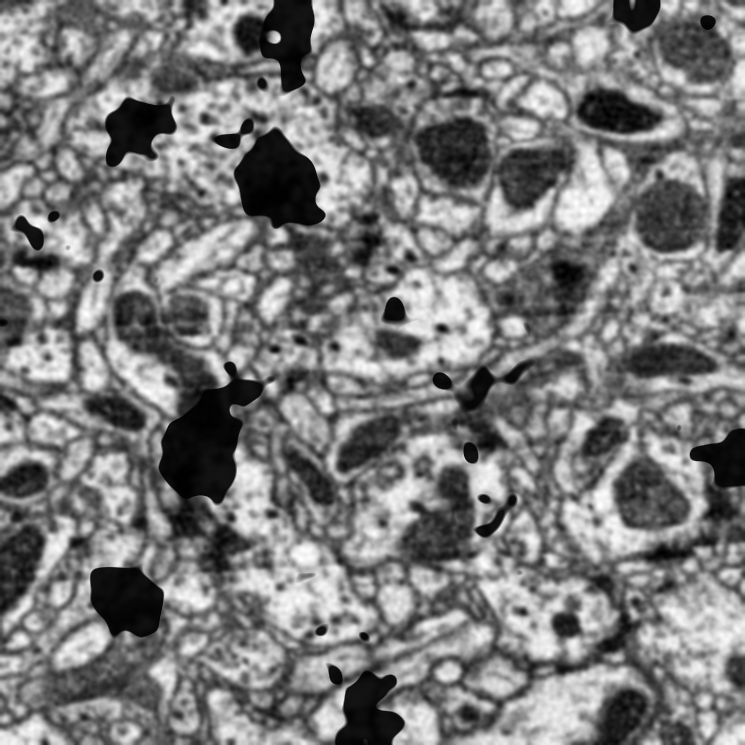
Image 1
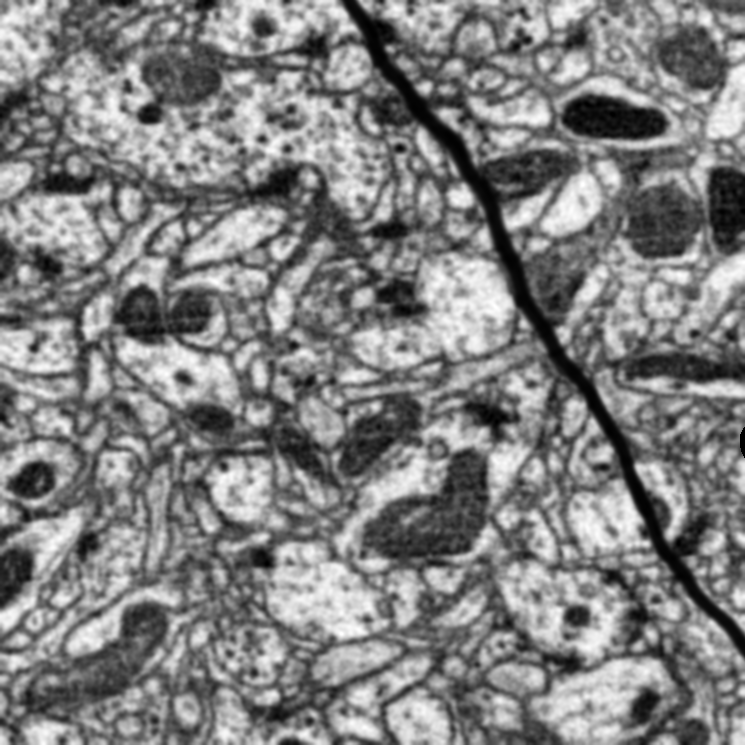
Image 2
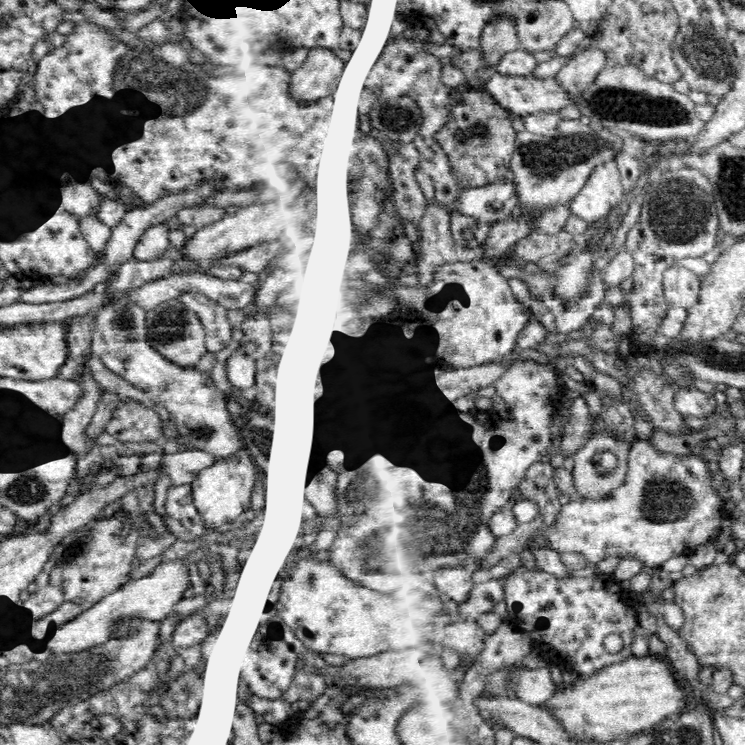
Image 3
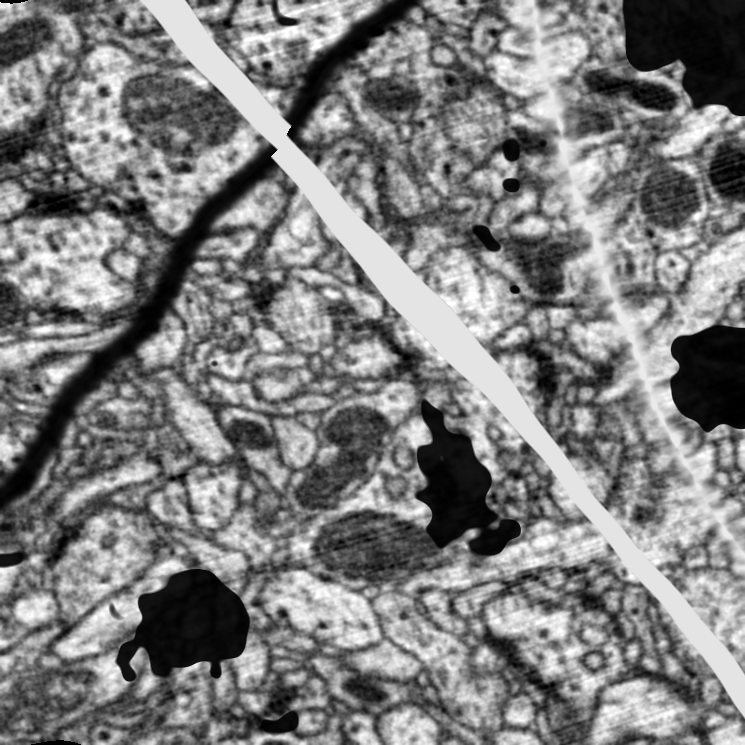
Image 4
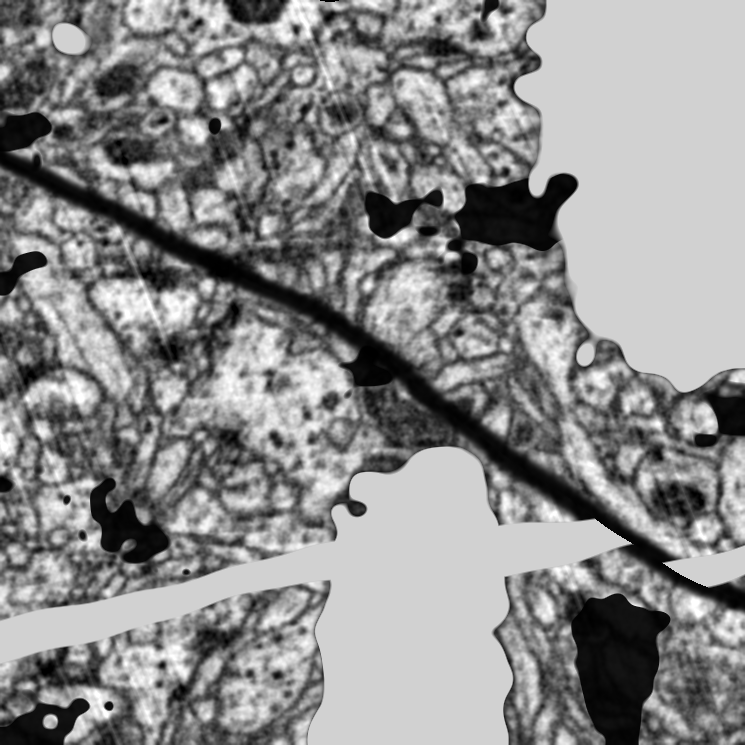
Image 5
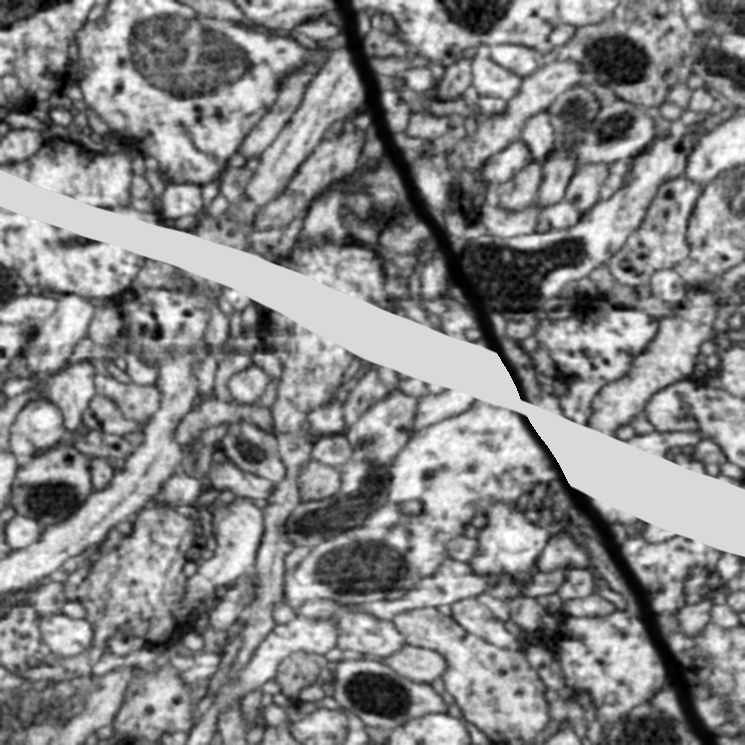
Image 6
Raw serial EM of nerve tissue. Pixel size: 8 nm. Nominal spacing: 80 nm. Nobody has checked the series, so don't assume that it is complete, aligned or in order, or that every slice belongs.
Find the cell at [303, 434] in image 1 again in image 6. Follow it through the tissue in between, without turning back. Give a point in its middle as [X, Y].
[319, 482]

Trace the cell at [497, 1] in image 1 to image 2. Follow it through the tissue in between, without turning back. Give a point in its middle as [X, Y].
[475, 41]

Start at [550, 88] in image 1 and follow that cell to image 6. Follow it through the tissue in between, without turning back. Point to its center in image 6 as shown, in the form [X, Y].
[492, 81]

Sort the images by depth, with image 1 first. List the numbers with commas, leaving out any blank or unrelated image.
1, 2, 3, 4, 5, 6

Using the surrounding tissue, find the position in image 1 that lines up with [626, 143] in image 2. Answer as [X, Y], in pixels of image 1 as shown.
[635, 137]

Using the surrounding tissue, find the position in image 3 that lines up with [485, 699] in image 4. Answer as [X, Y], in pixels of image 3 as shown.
[510, 679]

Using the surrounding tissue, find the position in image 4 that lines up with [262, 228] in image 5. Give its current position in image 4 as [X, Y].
[479, 211]

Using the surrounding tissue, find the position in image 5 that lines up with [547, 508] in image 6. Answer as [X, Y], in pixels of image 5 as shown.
[214, 461]

